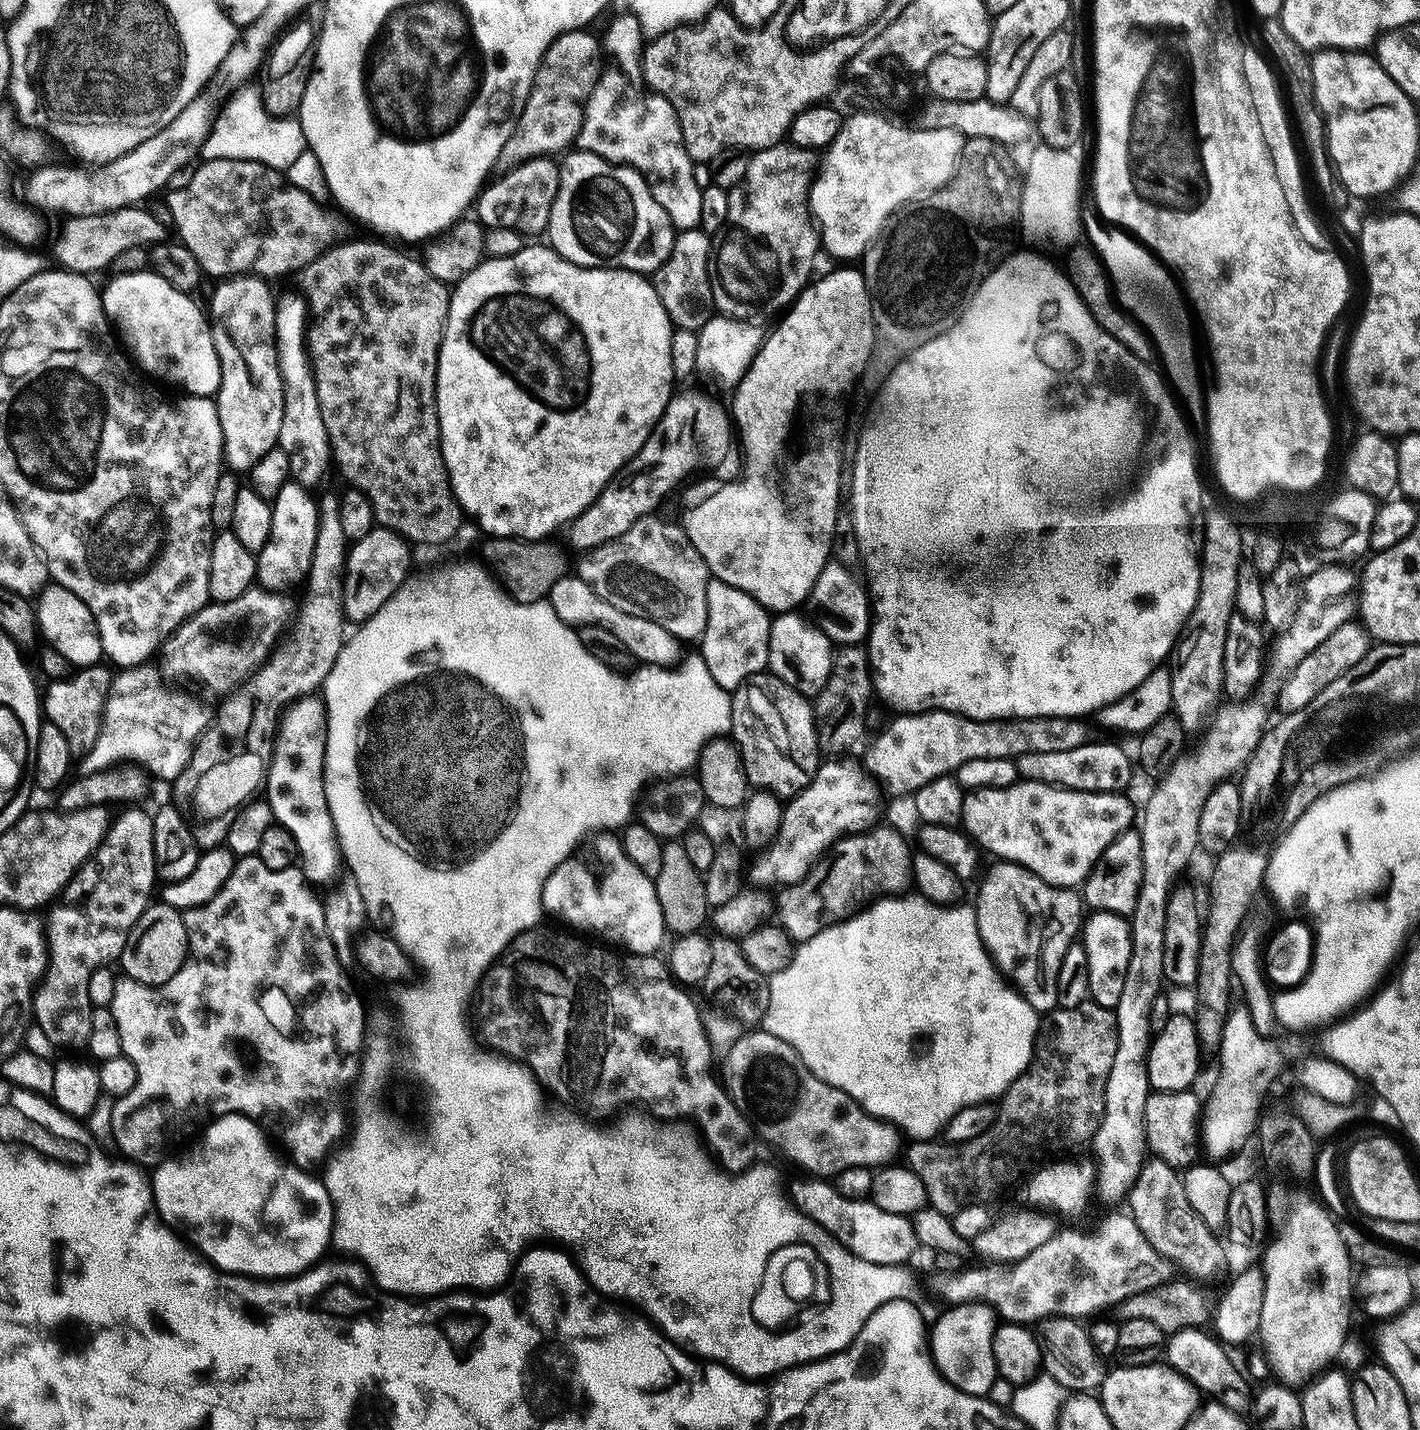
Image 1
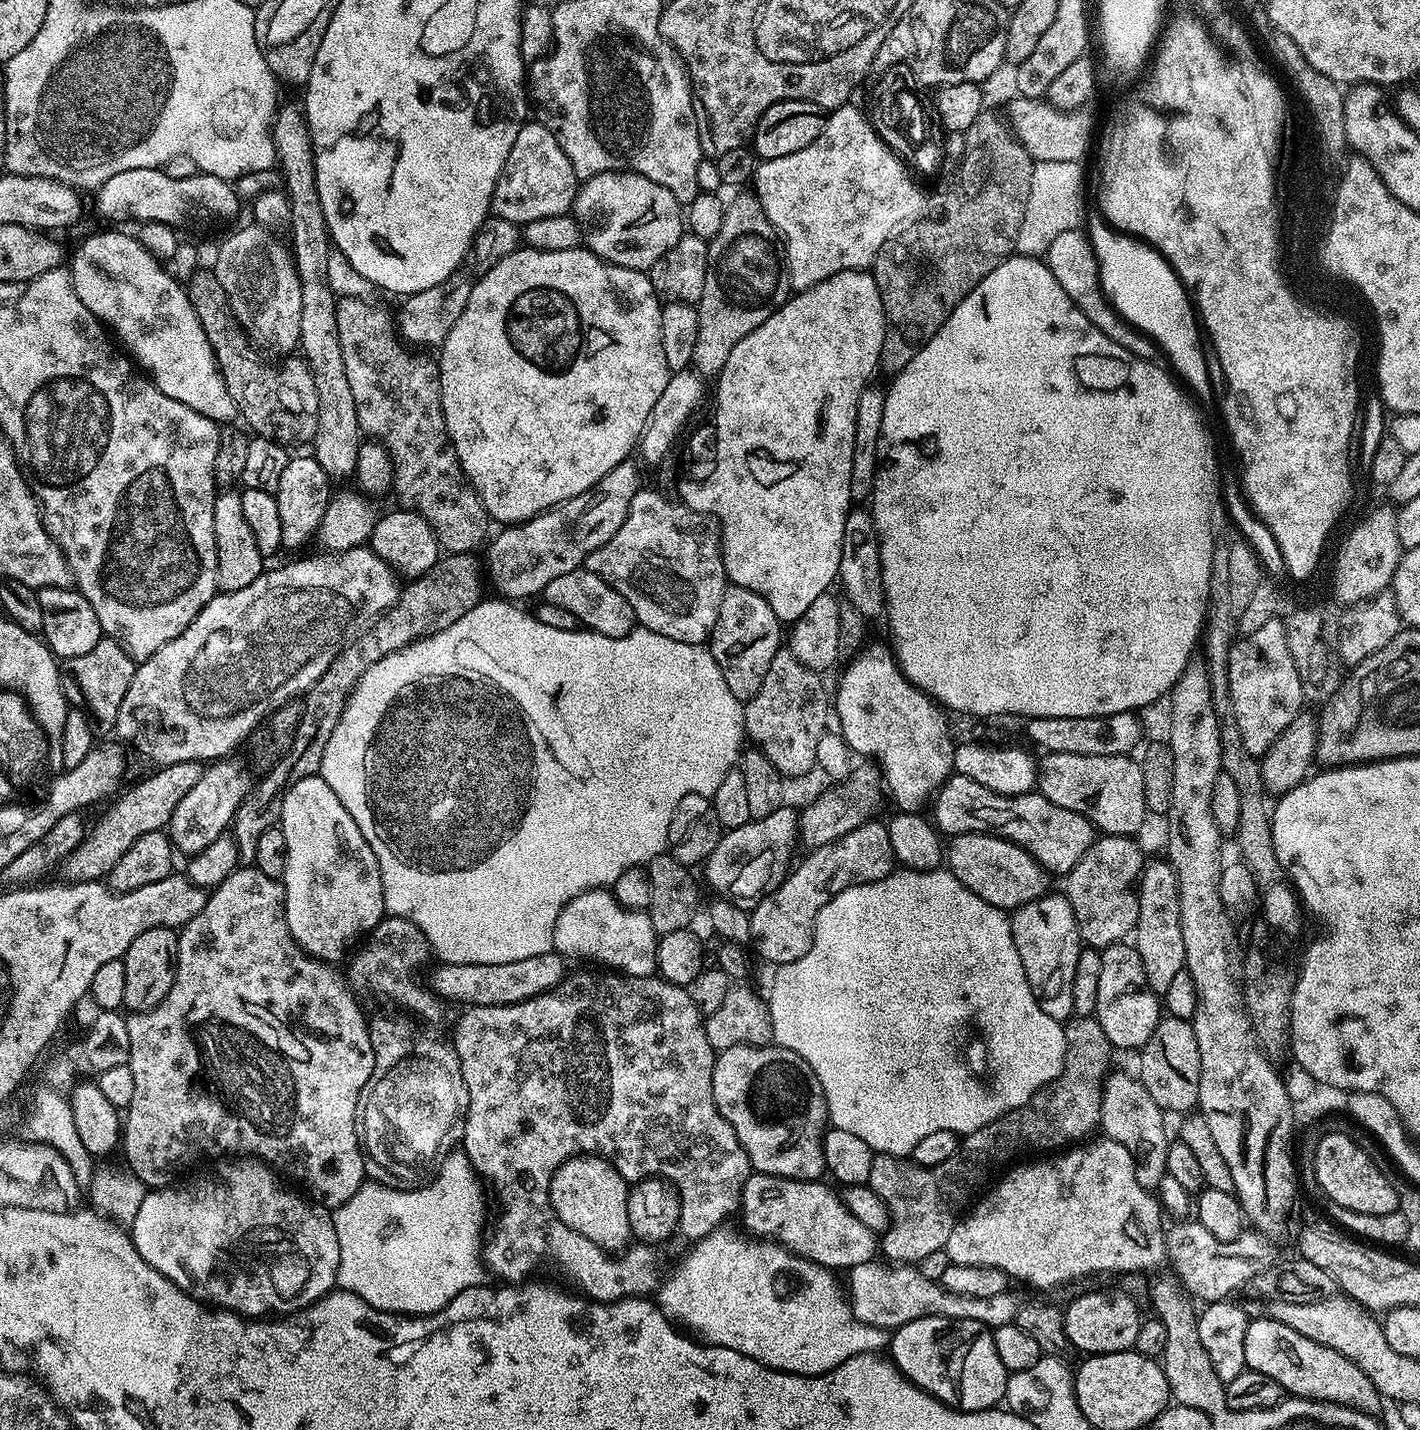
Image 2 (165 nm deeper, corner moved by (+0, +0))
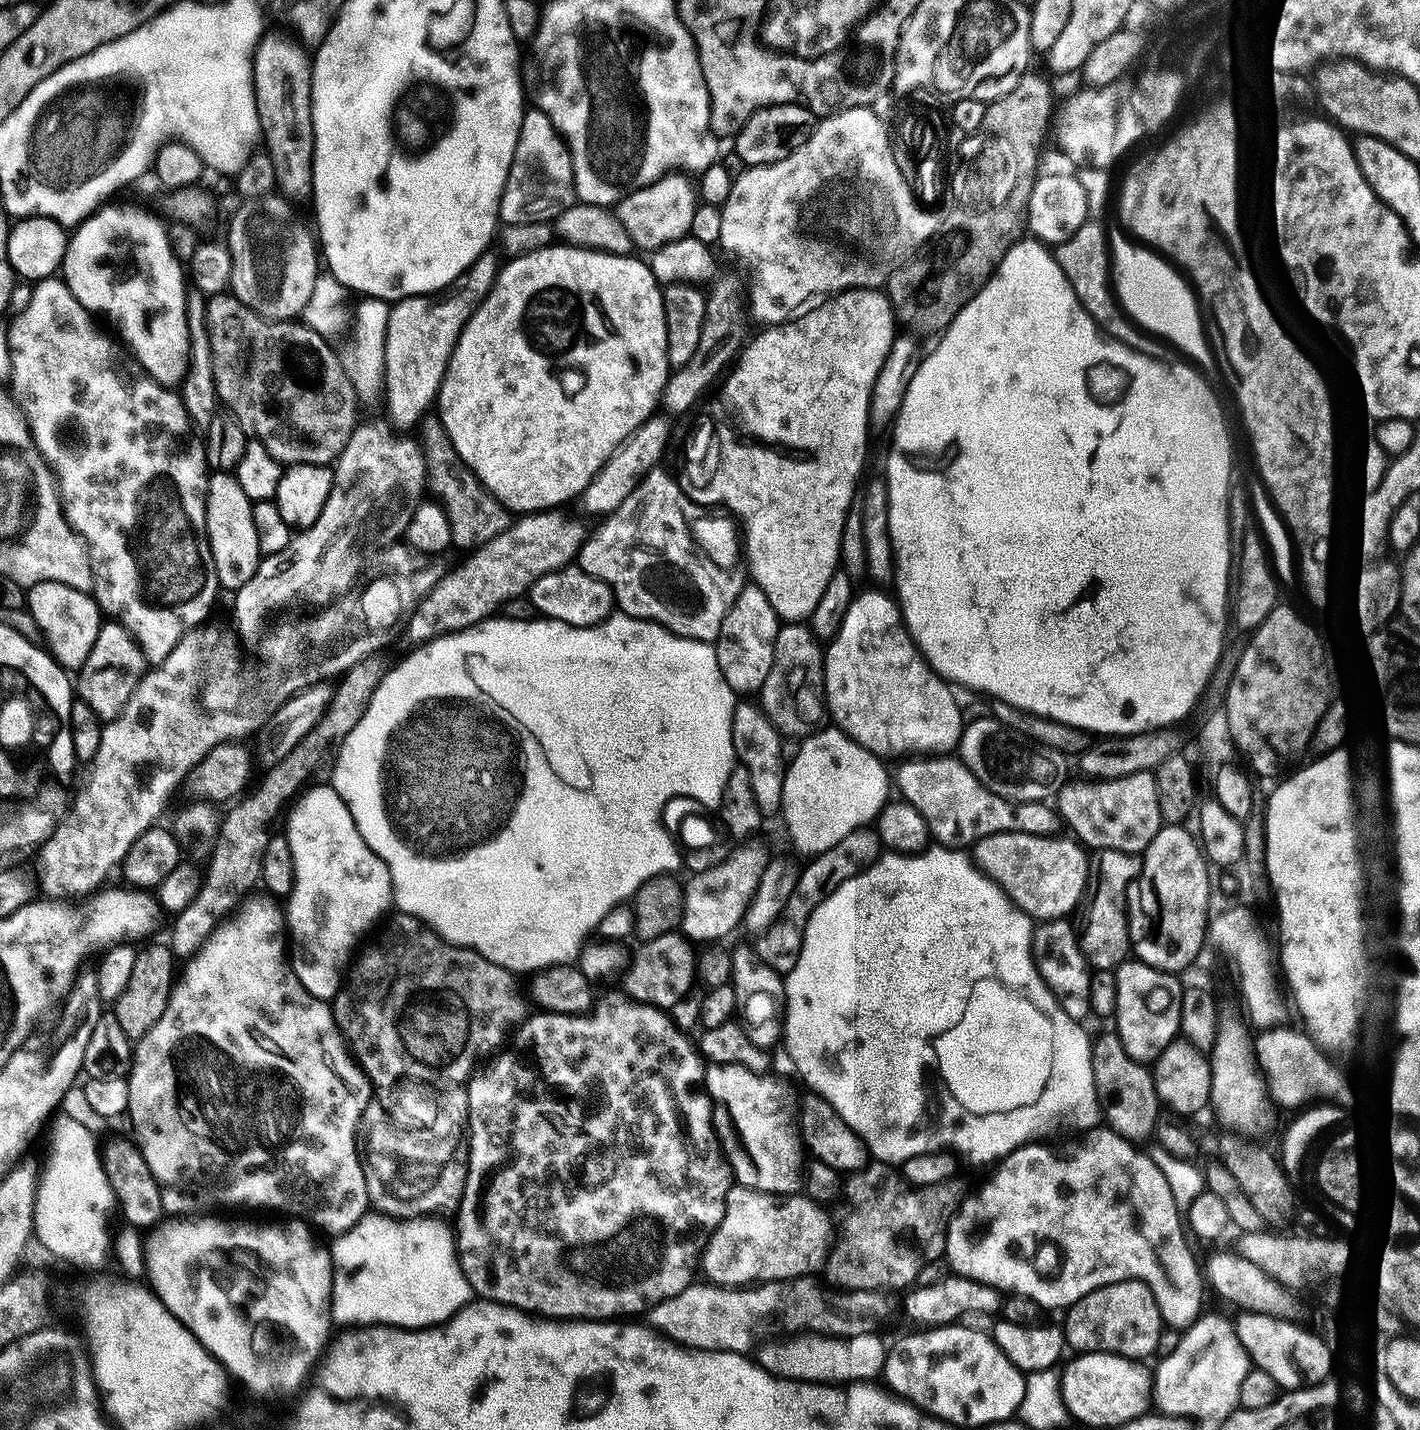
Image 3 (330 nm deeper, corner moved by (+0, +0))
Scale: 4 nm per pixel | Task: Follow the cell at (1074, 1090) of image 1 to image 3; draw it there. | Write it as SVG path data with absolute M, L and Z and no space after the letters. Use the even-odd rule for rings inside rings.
M869 1162L860 1169L859 1172L853 1172L847 1177L846 1192L852 1195L852 1213L844 1220L844 1237L839 1237L835 1243L834 1249L829 1253L826 1261L826 1273L837 1283L835 1284L839 1289L851 1290L854 1288L862 1288L864 1290L893 1290L892 1288L904 1288L916 1284L918 1278L918 1270L926 1263L926 1255L924 1251L931 1246L932 1243L939 1241L941 1237L948 1231L948 1224L952 1221L952 1215L960 1209L960 1201L962 1199L962 1191L952 1180L938 1182L937 1184L924 1186L924 1185L911 1185L904 1179L903 1175L893 1165L883 1162Z

